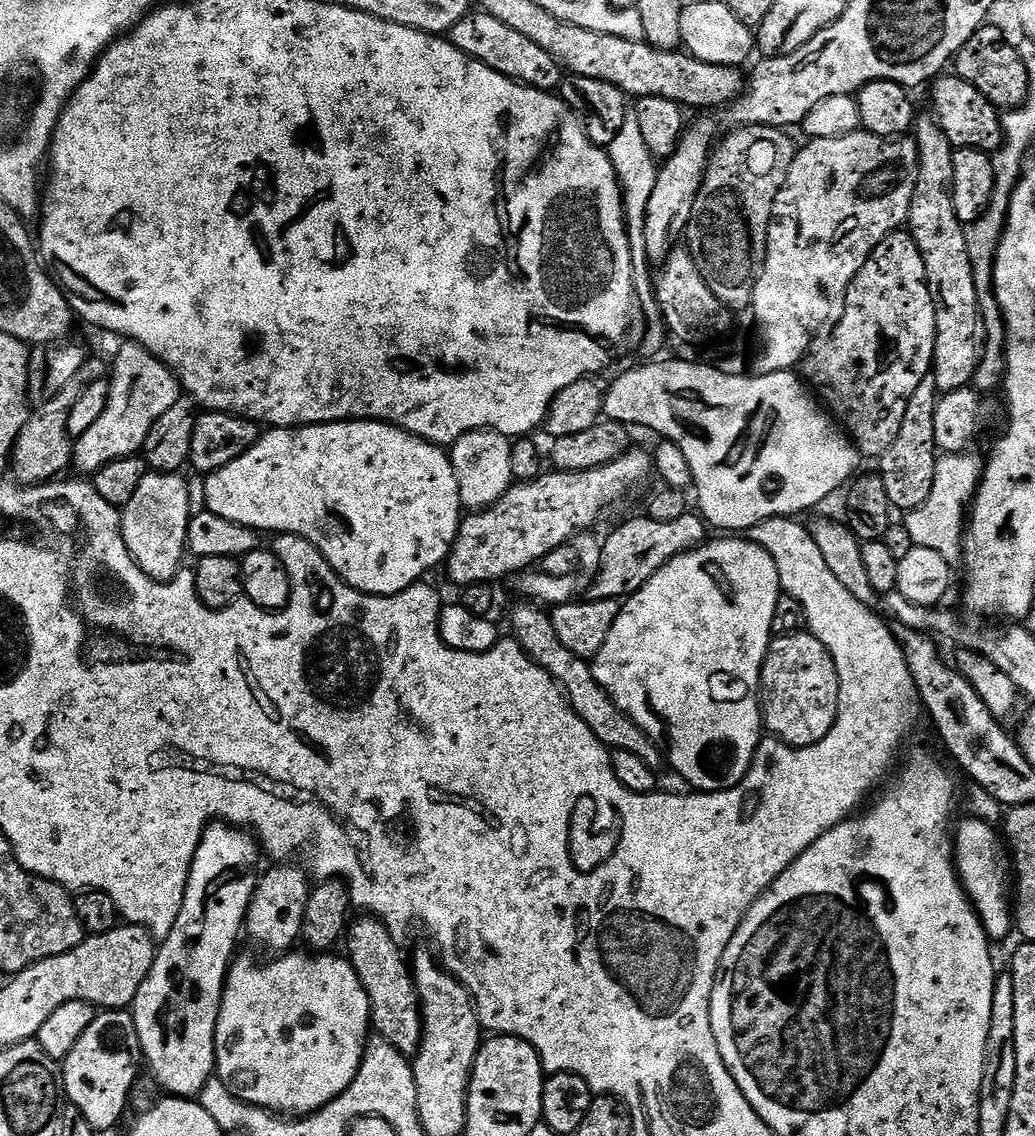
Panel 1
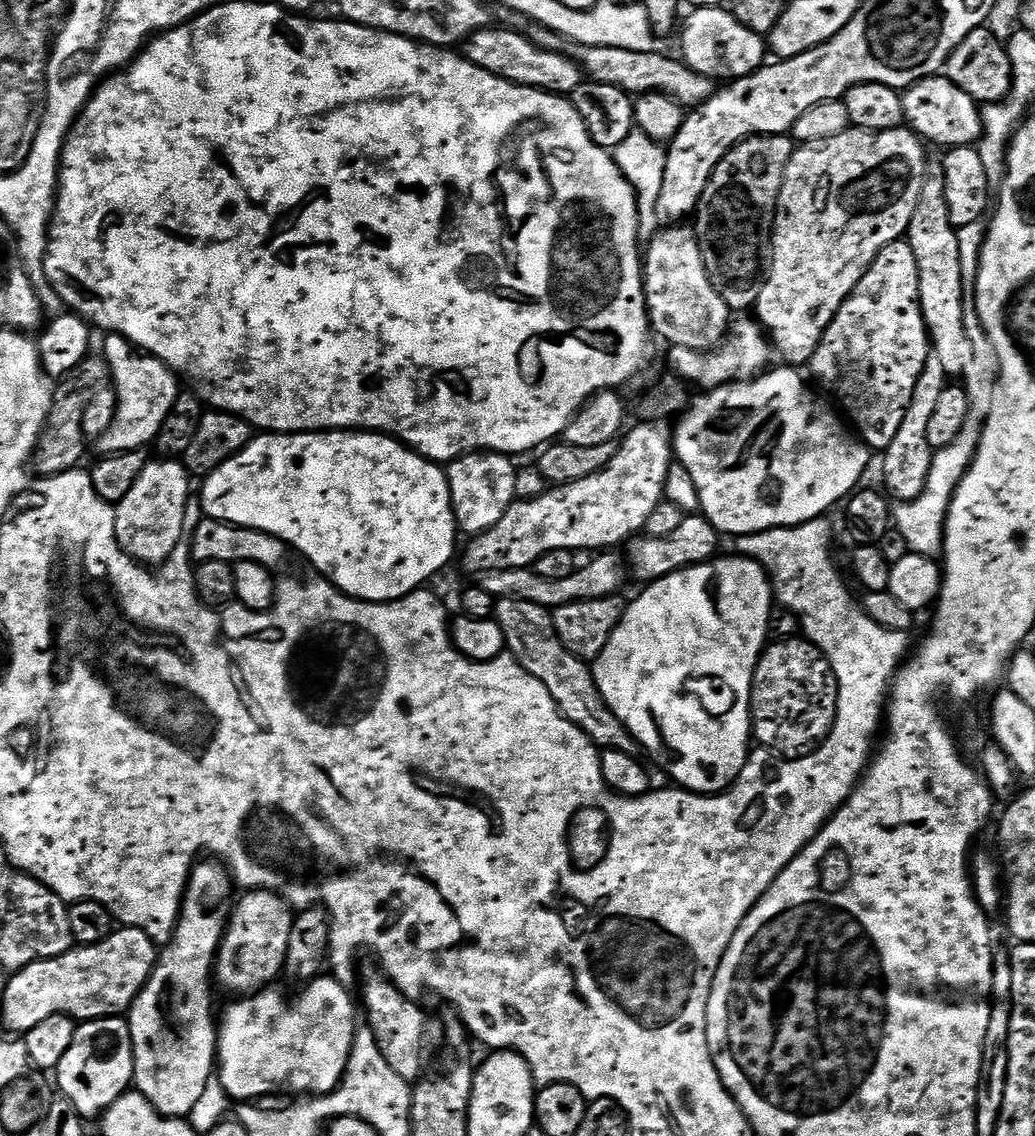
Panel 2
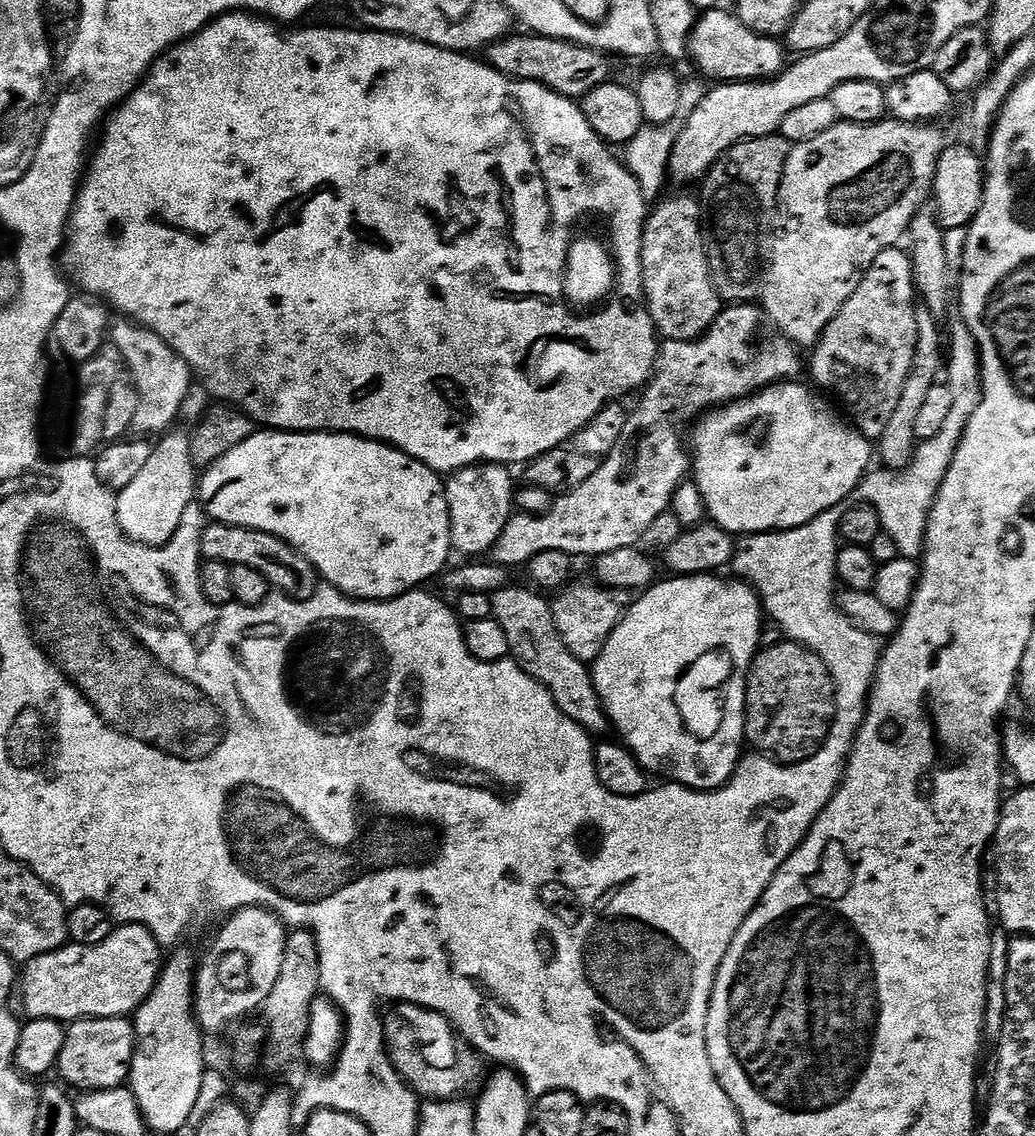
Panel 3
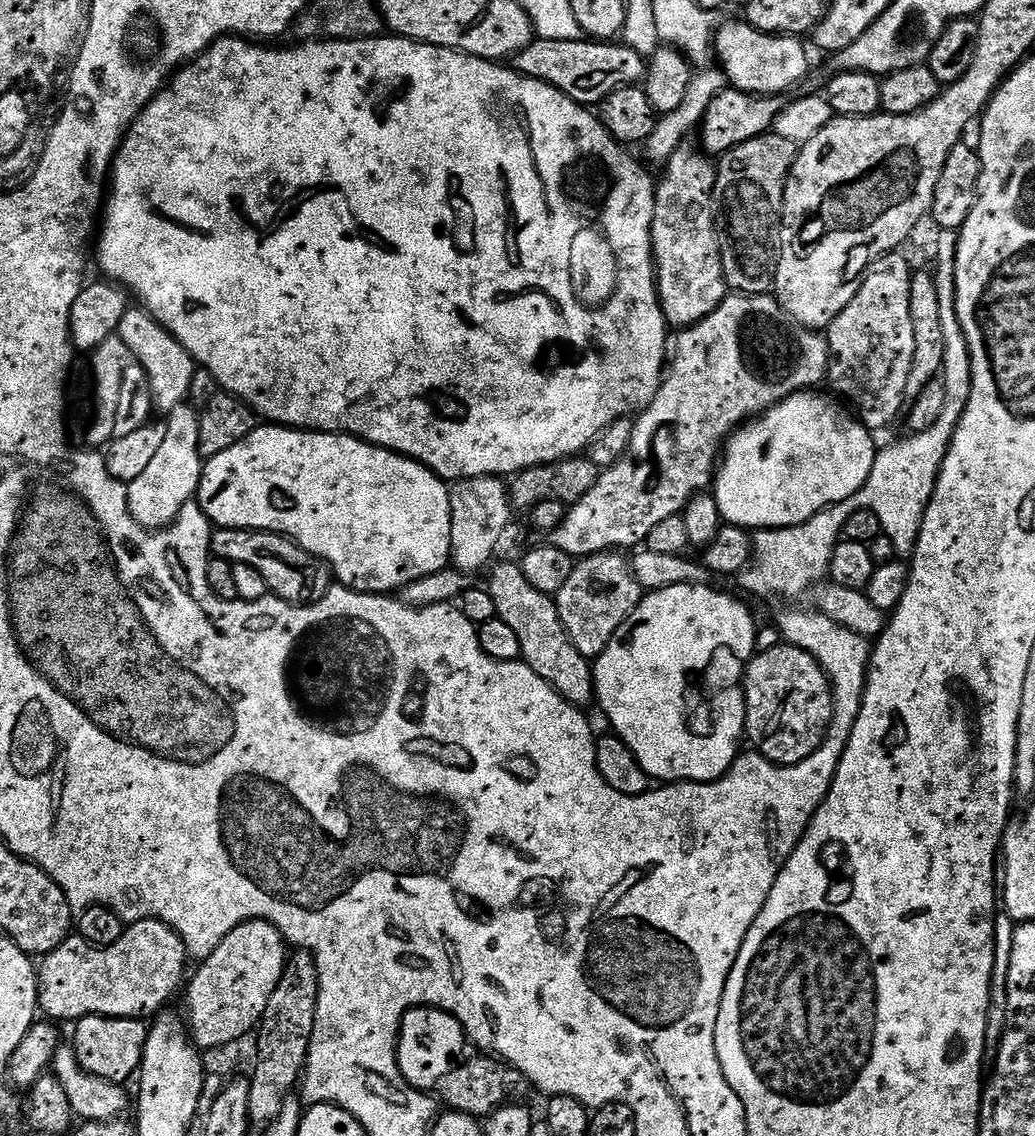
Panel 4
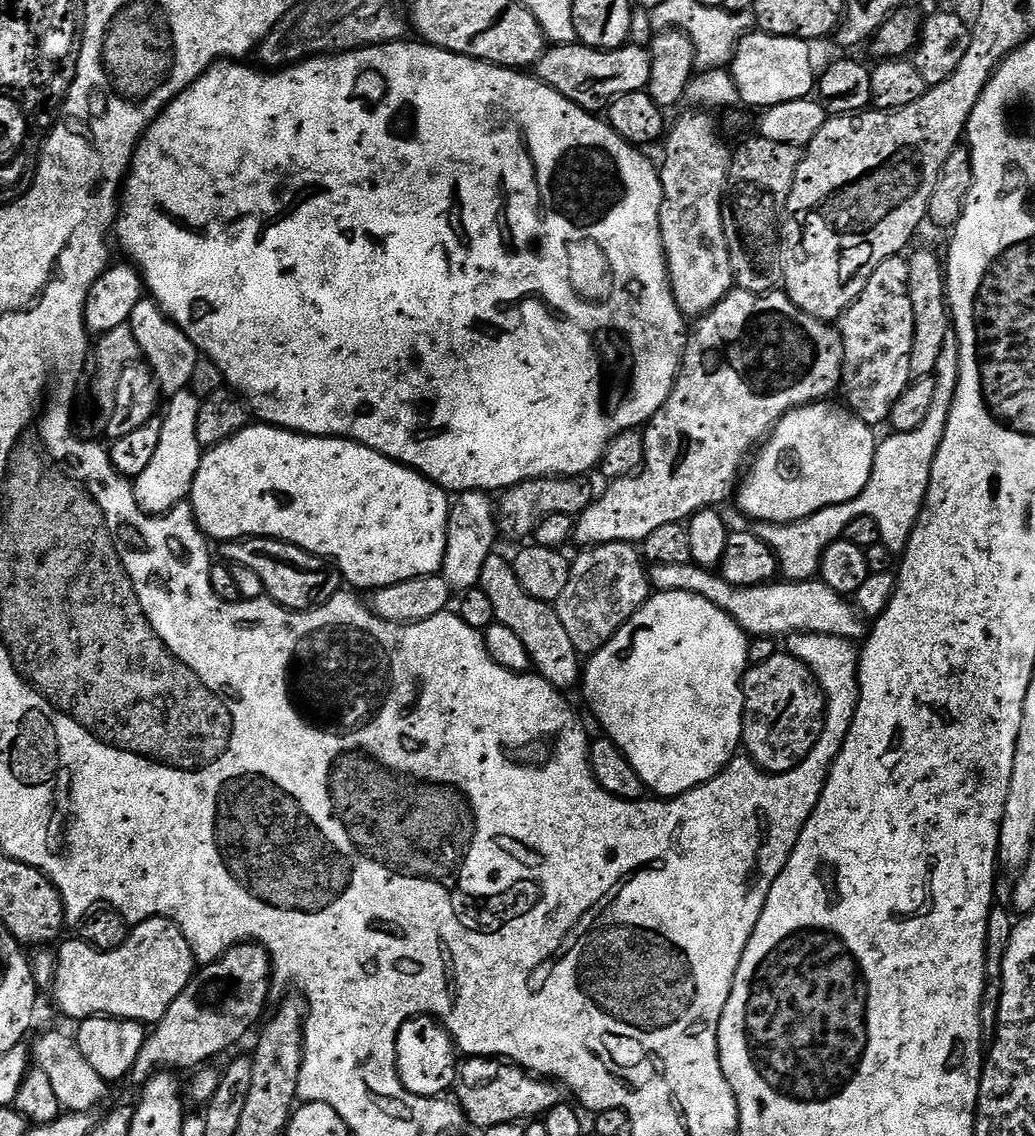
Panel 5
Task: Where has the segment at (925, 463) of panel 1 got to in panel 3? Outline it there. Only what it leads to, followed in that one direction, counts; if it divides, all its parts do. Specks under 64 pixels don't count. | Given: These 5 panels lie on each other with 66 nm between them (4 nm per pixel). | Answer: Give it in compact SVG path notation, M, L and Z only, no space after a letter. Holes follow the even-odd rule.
M923 306L916 310L916 353L910 374L906 378L906 386L902 390L902 398L894 410L894 418L890 418L890 426L880 435L878 441L878 456L885 460L888 466L905 466L910 464L912 453L918 441L915 436L915 423L919 410L926 402L926 396L942 376L942 360L940 364L940 328L937 317L929 308ZM880 447L880 448L879 448Z

